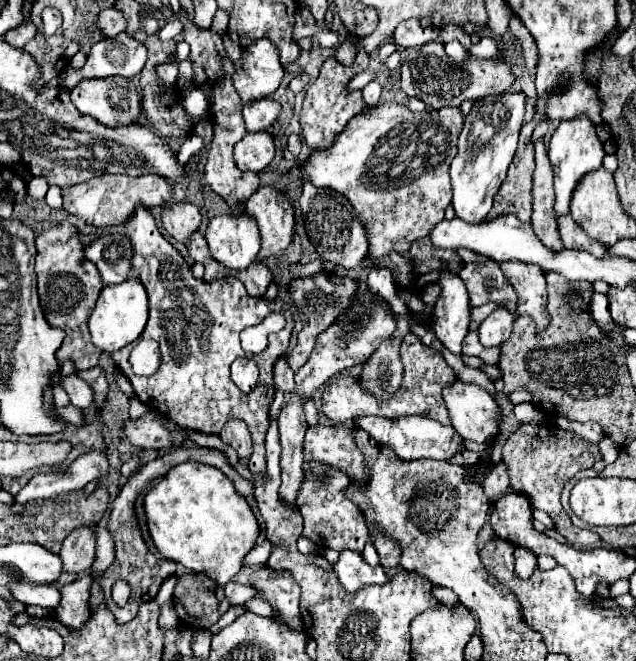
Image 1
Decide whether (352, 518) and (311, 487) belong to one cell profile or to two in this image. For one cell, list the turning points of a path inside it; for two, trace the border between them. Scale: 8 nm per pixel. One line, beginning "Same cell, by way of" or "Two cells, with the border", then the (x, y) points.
Same cell, by way of (340, 508), (322, 511)

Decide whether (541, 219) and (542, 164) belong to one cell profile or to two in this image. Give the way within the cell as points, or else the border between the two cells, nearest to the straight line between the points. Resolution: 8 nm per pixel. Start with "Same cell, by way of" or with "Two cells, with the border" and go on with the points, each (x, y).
Same cell, by way of (538, 201), (545, 190)

